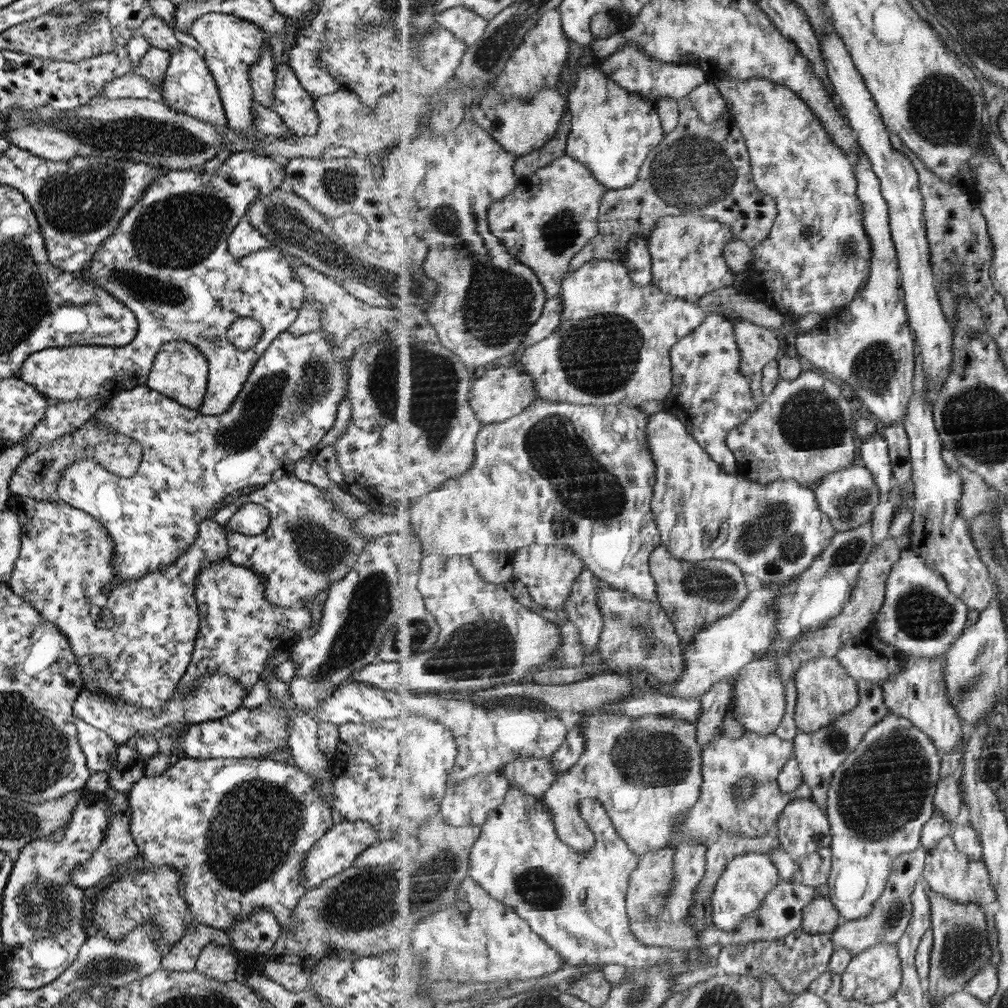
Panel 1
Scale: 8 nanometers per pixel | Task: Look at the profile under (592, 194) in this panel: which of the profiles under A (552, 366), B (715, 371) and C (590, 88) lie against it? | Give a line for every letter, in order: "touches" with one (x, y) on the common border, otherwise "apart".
A: touches (561, 286)
B: apart
C: touches (588, 169)

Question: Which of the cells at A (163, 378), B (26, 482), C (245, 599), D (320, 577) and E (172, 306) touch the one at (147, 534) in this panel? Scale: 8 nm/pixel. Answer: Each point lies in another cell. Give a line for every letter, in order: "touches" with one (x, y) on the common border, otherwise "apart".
A: touches (169, 398)
B: touches (98, 462)
C: apart
D: touches (275, 480)
E: touches (244, 381)

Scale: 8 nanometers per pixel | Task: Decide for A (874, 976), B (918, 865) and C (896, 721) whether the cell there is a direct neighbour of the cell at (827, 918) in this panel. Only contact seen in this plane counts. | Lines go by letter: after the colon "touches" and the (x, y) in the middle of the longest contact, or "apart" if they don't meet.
A: apart
B: touches (836, 927)
C: touches (836, 909)

